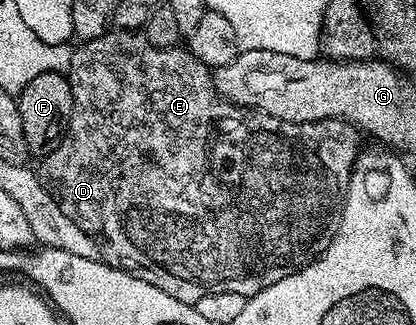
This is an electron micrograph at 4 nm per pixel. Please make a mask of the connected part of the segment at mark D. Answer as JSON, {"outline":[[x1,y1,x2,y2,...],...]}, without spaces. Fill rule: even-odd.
{"outline":[[108,32,76,46,71,54,69,69,71,119,67,121,67,132,60,140,59,147,42,159,41,177,43,185,59,201,65,216,72,218,77,228,81,228,81,232,88,234,99,245,100,255,110,265,153,284,153,288,161,288,161,292,169,292,173,300,194,304,206,294,213,293,240,293,248,299,252,294,269,288,269,284,277,284,277,280,285,280,285,276,314,262,325,252,325,248,329,248,341,210,341,195,361,153,361,134,355,126,340,118,327,118,324,122,291,122,291,138,279,138,279,118,274,118,272,122,267,122,267,130,255,130,255,122,251,122,251,126,247,126,247,138,227,138,227,142,215,142,211,150,199,150,199,146,195,146,195,150,191,150,191,146,175,146,175,138,163,130,163,122,155,118,155,110,151,110,151,106,147,106,147,98,139,94,139,54,160,54,163,47,150,45,139,32]]}

